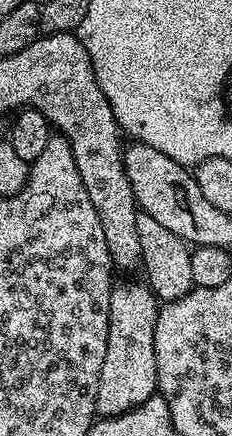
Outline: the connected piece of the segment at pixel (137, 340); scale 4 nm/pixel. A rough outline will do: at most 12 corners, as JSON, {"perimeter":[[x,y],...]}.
{"perimeter":[[147,282],[113,286],[96,415],[157,394]]}

